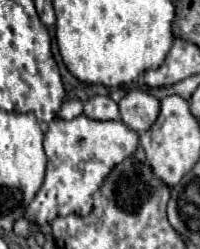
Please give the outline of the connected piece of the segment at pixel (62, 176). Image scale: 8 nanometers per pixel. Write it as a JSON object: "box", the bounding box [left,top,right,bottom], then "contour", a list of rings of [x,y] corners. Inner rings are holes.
{"box":[26,114,138,226],"contour":[[[84,114],[64,120],[54,118],[44,134],[44,150],[48,168],[44,184],[26,208],[26,218],[44,226],[52,224],[58,216],[88,216],[92,212],[92,196],[104,184],[108,174],[124,158],[130,158],[138,148],[138,134],[124,126],[120,120],[98,122]]]}

